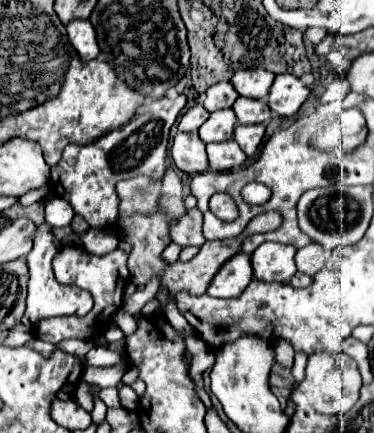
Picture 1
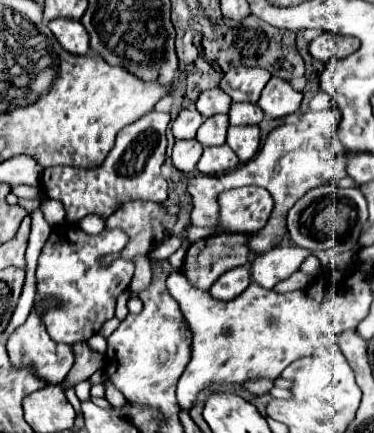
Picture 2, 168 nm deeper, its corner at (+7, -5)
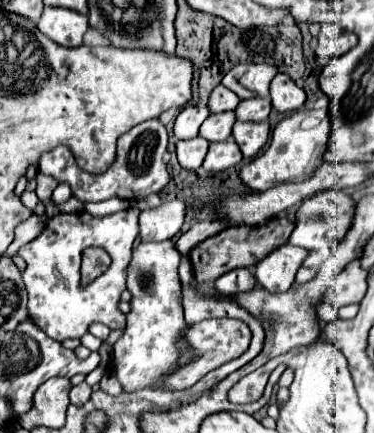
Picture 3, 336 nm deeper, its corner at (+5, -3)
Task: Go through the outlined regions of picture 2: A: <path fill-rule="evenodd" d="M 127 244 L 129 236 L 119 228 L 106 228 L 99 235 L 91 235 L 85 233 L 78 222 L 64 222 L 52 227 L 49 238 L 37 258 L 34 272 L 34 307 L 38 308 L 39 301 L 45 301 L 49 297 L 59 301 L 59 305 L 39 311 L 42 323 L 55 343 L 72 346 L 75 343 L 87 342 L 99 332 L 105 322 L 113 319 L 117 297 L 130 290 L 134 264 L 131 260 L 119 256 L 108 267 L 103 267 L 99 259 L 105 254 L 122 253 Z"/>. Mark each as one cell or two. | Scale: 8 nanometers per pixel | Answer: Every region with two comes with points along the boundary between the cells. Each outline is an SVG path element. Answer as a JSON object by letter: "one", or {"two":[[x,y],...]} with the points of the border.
{"A":"one"}

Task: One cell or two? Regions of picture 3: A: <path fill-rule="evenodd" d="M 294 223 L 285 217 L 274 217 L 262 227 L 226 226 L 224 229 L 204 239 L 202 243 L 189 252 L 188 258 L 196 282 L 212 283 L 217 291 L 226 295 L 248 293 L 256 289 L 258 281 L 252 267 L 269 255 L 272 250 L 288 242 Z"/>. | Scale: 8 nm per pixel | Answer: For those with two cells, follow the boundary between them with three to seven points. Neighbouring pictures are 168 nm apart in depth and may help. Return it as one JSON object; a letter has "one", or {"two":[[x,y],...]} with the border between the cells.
{"A":{"two":[[251,269],[249,267],[233,268],[221,274],[214,283]]}}

